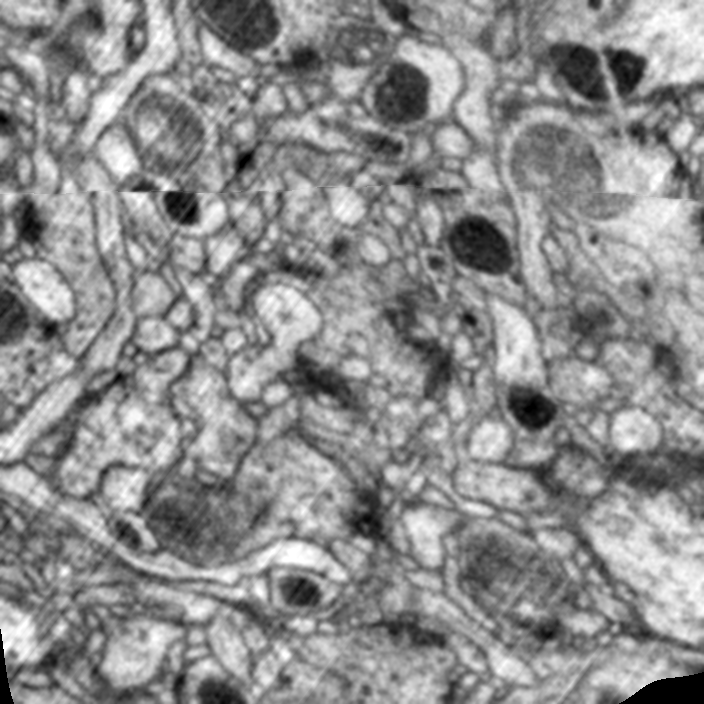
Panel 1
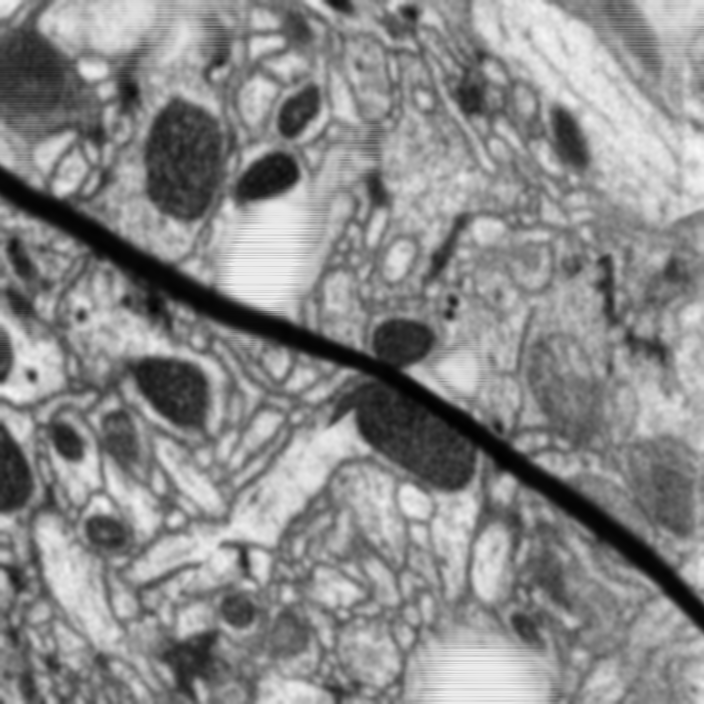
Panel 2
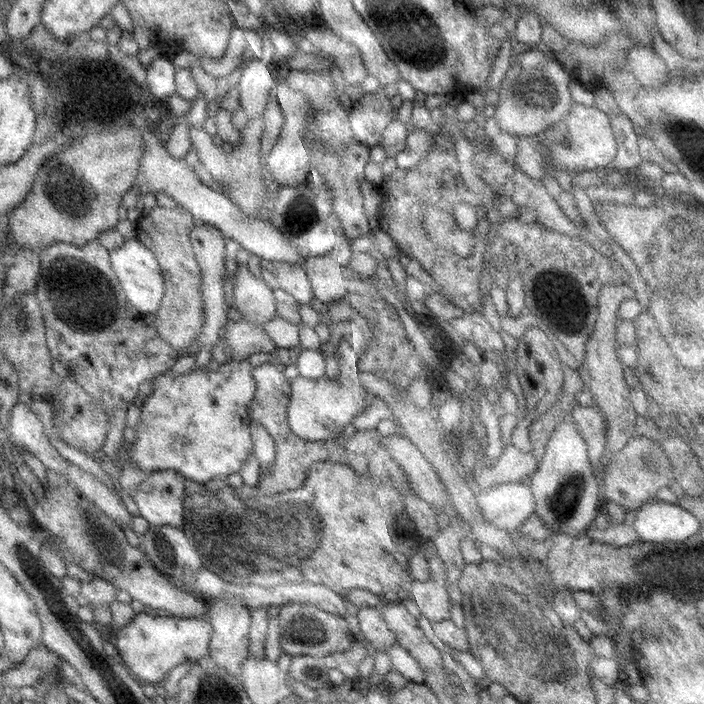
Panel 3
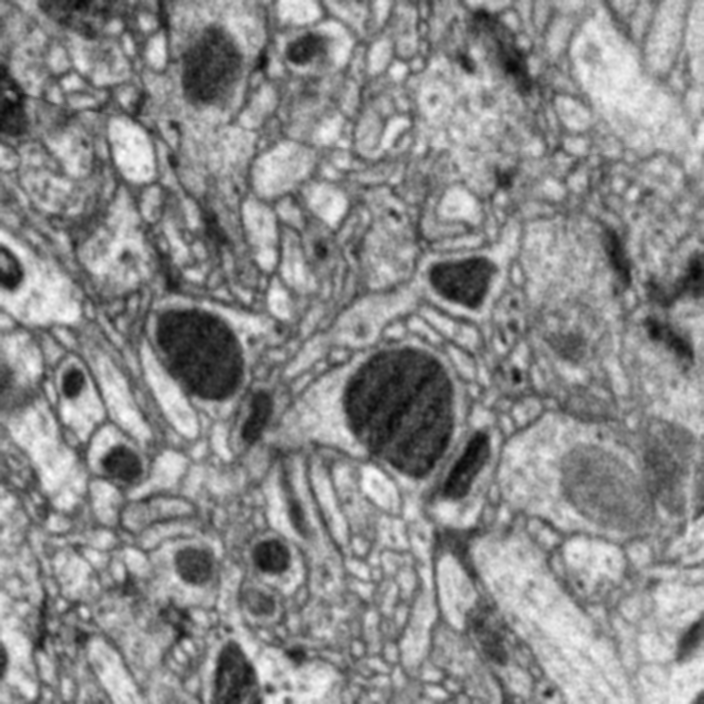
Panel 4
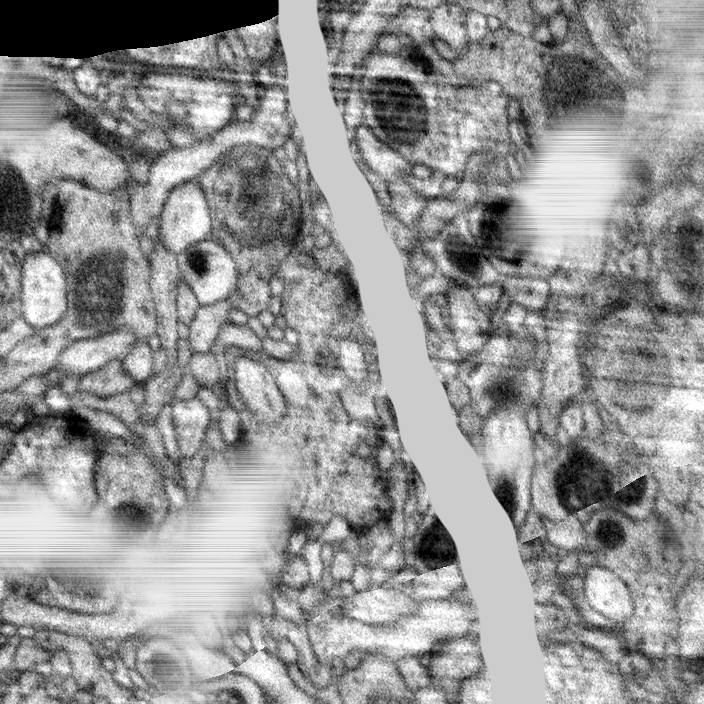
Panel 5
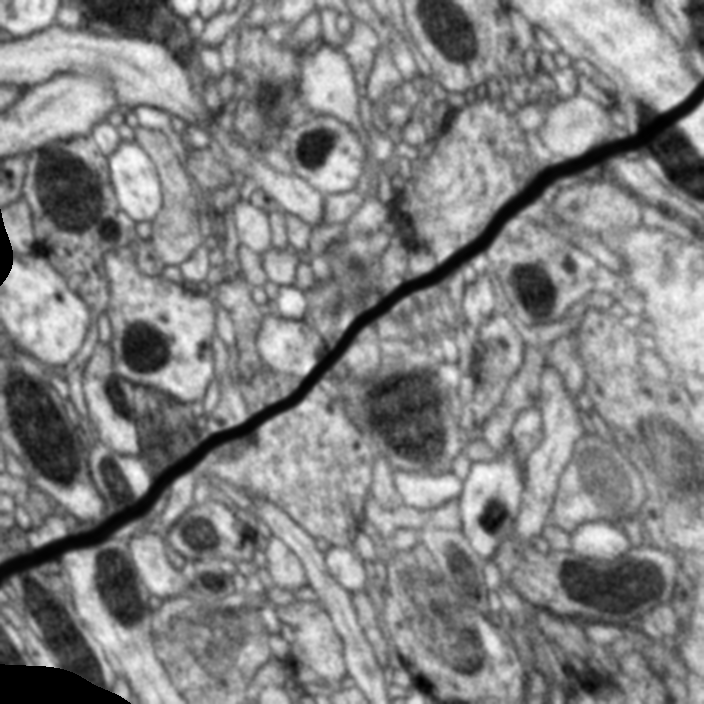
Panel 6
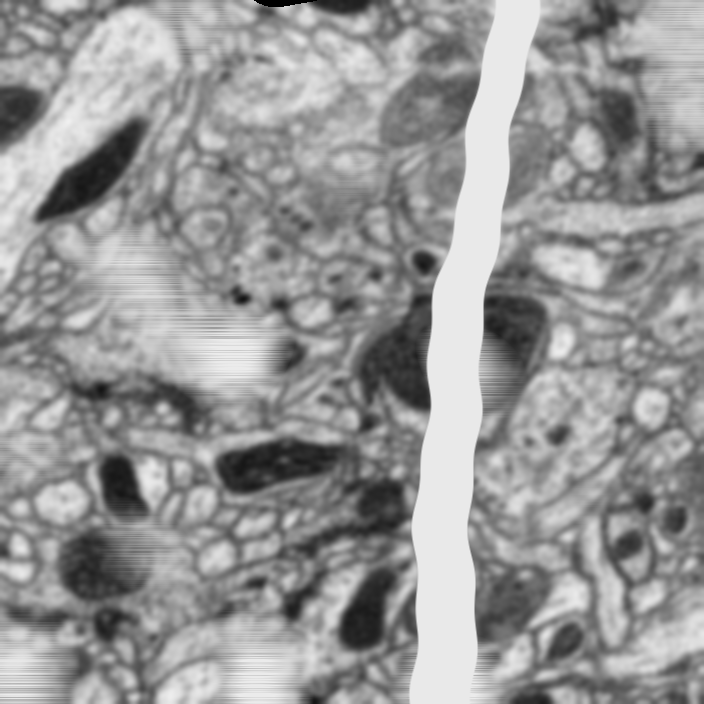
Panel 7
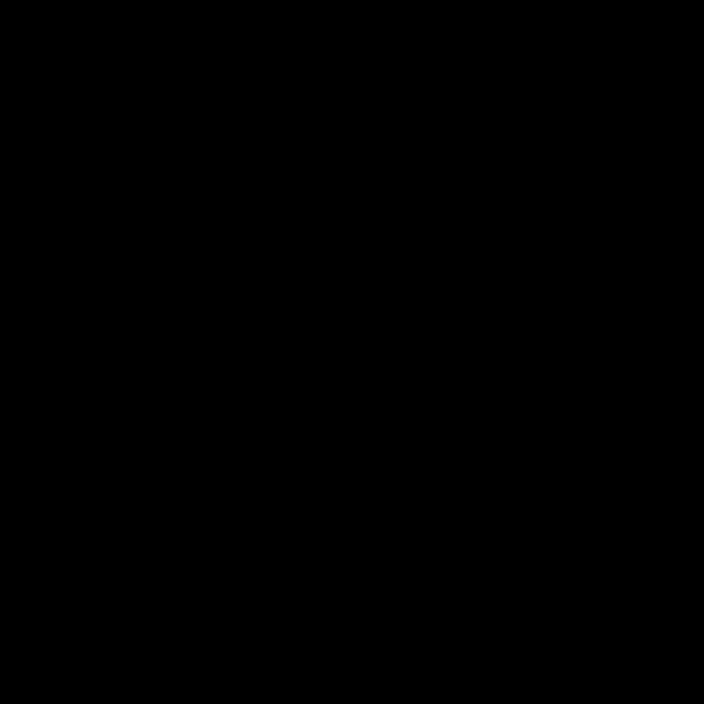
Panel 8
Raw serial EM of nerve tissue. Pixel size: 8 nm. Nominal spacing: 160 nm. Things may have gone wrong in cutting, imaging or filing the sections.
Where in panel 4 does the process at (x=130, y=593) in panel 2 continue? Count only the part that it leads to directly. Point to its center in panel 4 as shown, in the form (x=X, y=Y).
(x=105, y=499)

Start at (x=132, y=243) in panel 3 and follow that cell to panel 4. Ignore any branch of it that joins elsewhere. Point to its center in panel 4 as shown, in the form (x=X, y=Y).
(x=133, y=153)

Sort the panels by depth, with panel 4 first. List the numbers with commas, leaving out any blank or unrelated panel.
4, 2, 7, 6, 3, 1, 5

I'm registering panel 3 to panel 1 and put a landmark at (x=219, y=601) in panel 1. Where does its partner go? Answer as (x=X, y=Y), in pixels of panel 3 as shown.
(x=232, y=621)

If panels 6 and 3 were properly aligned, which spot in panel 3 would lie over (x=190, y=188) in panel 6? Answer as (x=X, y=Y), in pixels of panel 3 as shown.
(x=200, y=271)

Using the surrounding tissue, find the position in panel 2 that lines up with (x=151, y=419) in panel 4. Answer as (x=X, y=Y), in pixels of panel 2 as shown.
(x=151, y=483)

